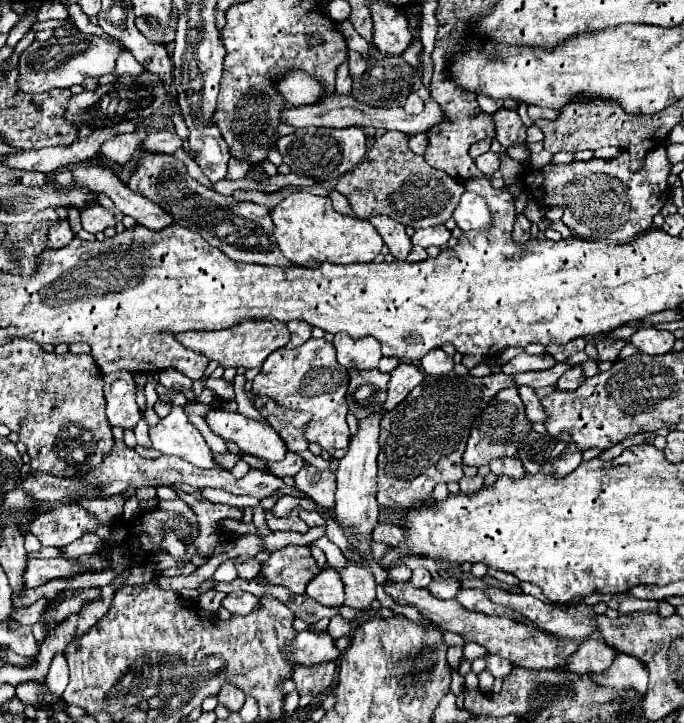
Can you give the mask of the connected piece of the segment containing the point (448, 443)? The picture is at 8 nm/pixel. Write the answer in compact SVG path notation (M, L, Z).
M455 372L425 380L409 392L409 396L381 420L381 452L379 452L379 490L377 502L391 510L413 508L431 498L439 482L459 482L463 478L461 458L469 438L471 422L503 388L515 386L511 376L491 374L475 378L471 374L457 376Z

